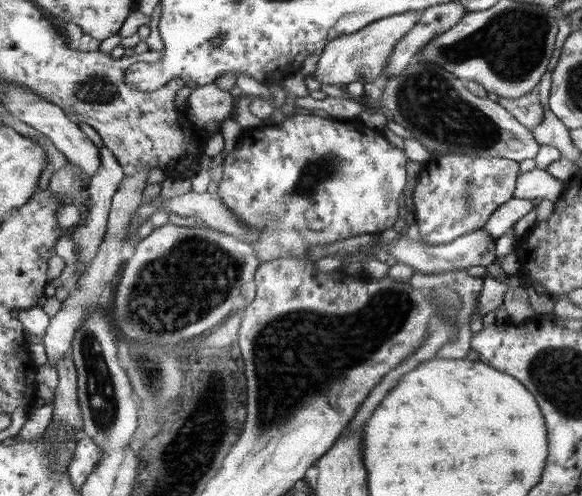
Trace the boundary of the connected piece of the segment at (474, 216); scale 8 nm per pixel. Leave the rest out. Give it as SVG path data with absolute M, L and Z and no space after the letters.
M448 153L422 165L414 187L415 223L425 243L450 243L465 233L482 229L488 218L513 197L519 161L505 157L476 157Z

